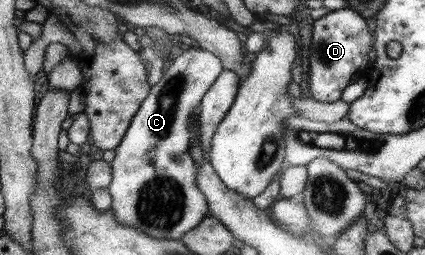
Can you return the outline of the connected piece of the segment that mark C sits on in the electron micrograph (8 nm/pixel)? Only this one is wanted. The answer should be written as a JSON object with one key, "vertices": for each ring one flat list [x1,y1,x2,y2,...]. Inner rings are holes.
{"vertices":[[192,48,183,52,164,70,162,80,150,88,146,99,131,119,122,141,115,149,116,155,111,164,112,181,109,183,112,197,111,208,120,223,136,228,143,234,156,239,175,239,194,229,209,215,206,196,197,184,197,167,190,156,189,121,197,112,206,92,225,69,218,57,201,48]]}

